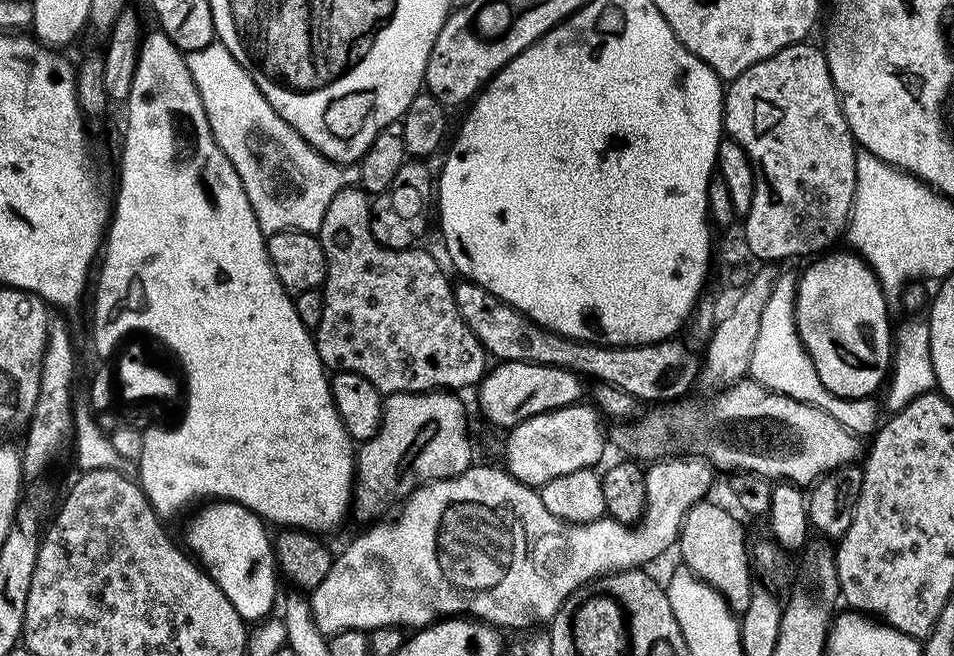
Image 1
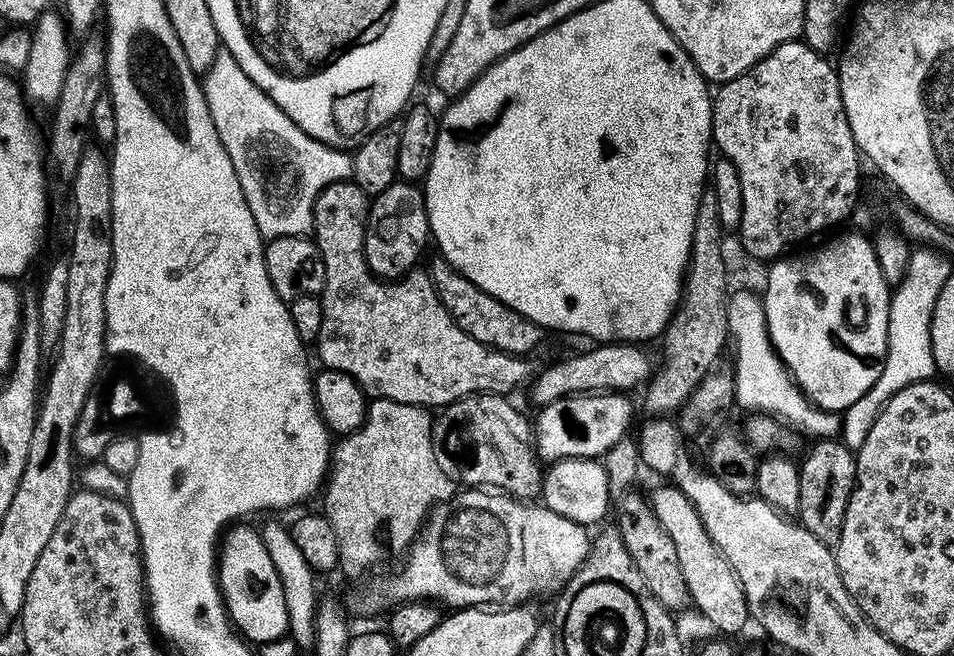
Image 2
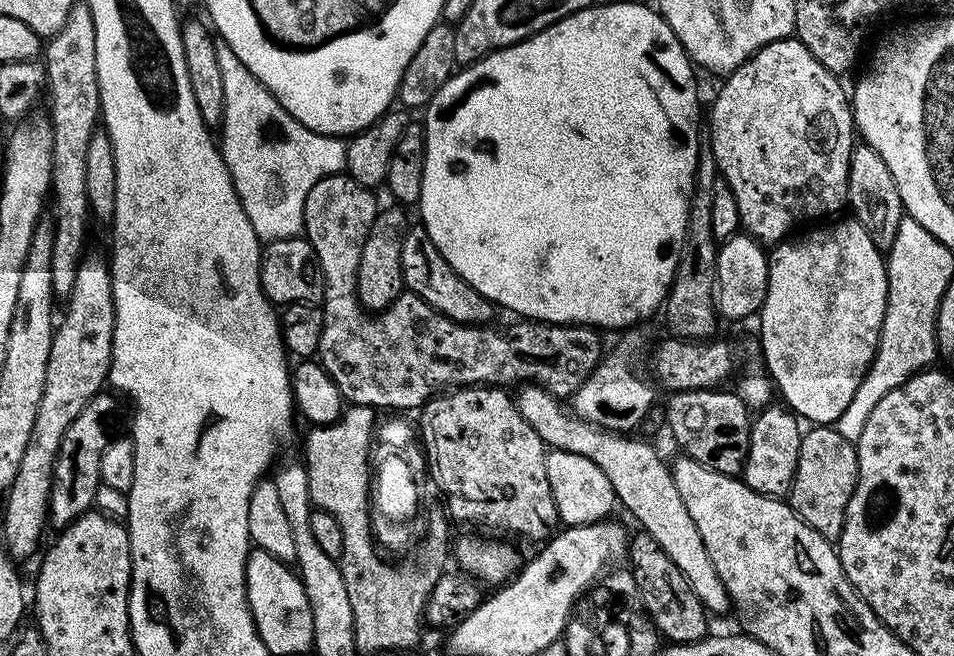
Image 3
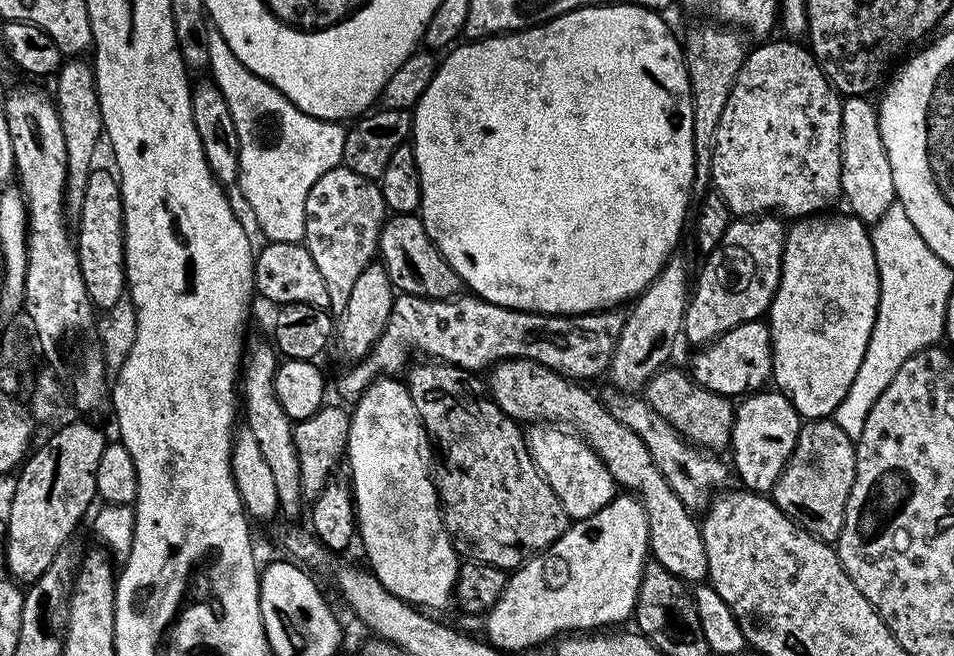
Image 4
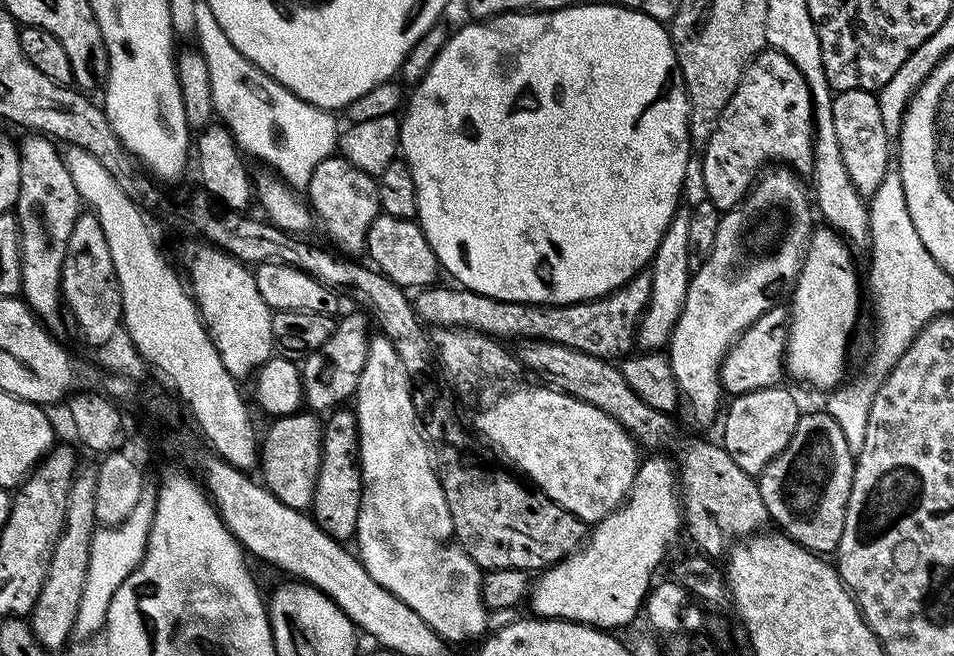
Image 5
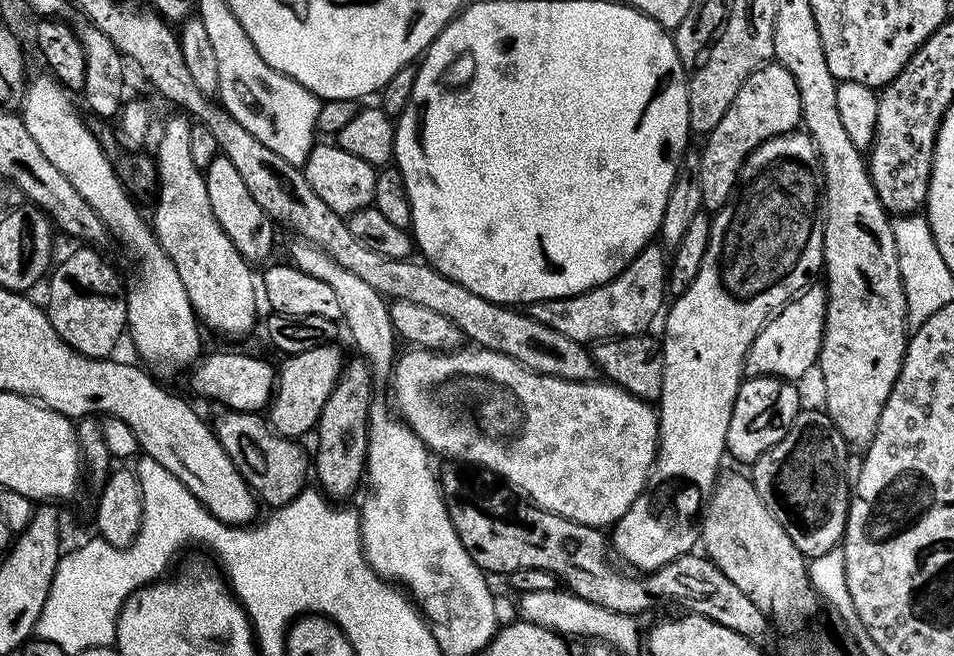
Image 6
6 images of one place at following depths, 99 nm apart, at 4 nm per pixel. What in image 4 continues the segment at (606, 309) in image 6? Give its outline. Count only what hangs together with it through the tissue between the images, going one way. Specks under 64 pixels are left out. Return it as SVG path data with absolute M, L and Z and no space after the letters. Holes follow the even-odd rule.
M400 294L392 304L392 313L386 330L363 360L353 363L349 367L352 368L349 372L344 372L337 378L336 392L340 396L345 396L349 402L355 401L376 379L385 374L396 374L400 367L403 369L409 363L408 351L411 348L425 352L428 355L425 357L435 358L453 369L465 368L468 372L476 372L479 368L491 369L501 360L526 358L542 362L542 366L550 366L550 370L560 372L570 380L592 382L588 380L594 379L595 376L603 377L612 365L624 320L625 313L620 310L584 312L580 316L551 316L545 312L523 312L517 308L498 306L489 300L481 300L475 294L461 294L450 300L427 300L421 296Z

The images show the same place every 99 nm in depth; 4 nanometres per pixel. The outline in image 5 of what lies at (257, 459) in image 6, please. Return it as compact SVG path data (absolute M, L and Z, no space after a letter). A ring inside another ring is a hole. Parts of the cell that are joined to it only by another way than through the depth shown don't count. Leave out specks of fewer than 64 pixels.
M301 410L293 416L278 416L271 421L268 433L263 433L258 444L258 472L261 472L262 483L278 498L278 502L286 502L286 506L307 509L314 498L314 486L318 482L318 470L320 469L320 456L322 454L322 420L319 415L308 410Z

